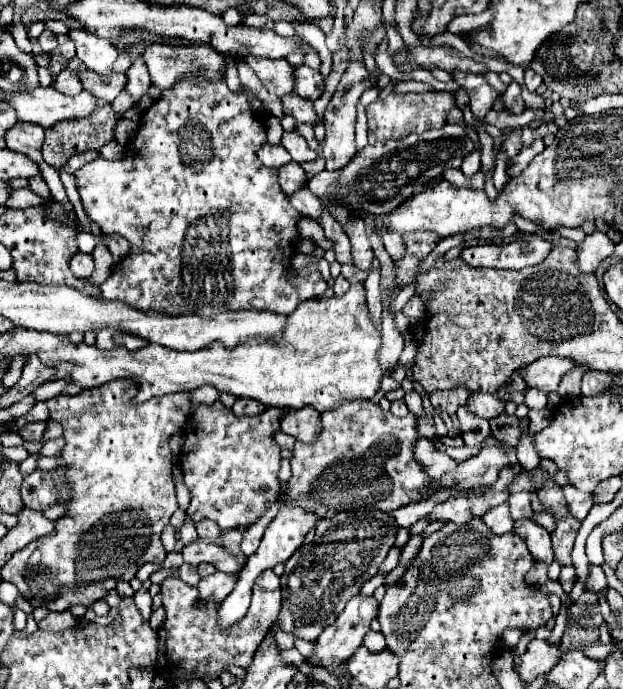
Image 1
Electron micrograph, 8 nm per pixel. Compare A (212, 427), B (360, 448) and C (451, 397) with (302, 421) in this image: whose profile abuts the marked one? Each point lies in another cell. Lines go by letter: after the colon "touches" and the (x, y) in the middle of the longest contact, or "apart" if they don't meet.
A: touches (281, 419)
B: touches (318, 434)
C: apart

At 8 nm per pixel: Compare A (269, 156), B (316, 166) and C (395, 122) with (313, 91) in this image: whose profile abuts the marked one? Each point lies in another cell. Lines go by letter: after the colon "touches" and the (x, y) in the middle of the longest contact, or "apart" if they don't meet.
A: apart
B: apart
C: apart

